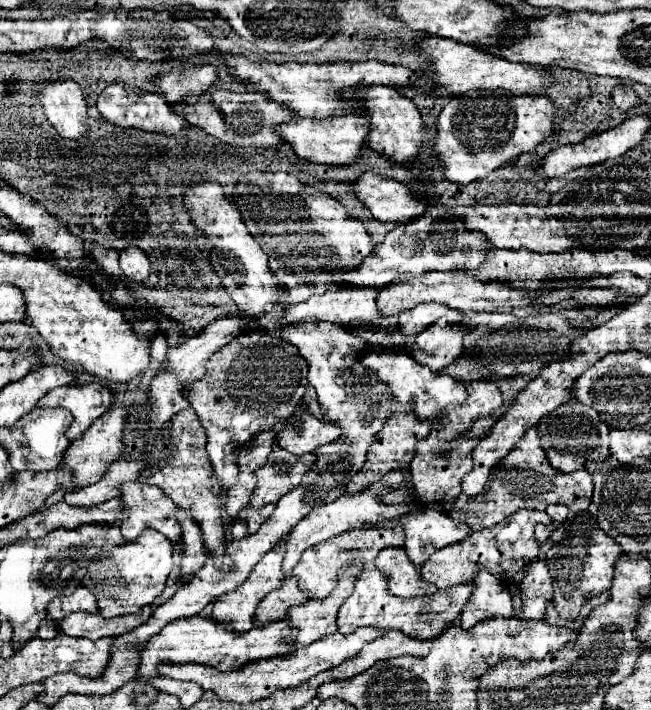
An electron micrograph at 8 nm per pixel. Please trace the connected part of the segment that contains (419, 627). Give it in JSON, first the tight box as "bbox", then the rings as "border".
{"bbox":[337,570,475,639],"border":[[[378,570],[363,571],[356,579],[354,591],[341,605],[339,609],[339,617],[337,617],[337,625],[339,625],[339,633],[353,633],[355,629],[363,627],[363,625],[373,625],[373,627],[381,627],[381,629],[401,629],[407,635],[413,635],[417,639],[429,639],[429,637],[437,637],[447,623],[451,623],[455,619],[455,615],[461,613],[461,609],[465,607],[465,603],[471,597],[471,591],[475,589],[473,583],[459,583],[453,585],[449,589],[437,591],[431,597],[423,597],[423,607],[411,607],[411,599],[401,599],[389,593],[386,577]]]}

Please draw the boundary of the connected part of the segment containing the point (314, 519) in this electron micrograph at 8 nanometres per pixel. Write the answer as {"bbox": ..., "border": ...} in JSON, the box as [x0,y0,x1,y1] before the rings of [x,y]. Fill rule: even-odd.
{"bbox":[283,471,411,577],"border":[[[393,471],[389,473],[387,477],[383,477],[381,481],[373,483],[367,491],[363,493],[357,493],[357,495],[341,495],[337,501],[333,503],[327,503],[323,507],[319,507],[317,511],[311,511],[305,519],[301,519],[285,537],[285,559],[283,559],[283,573],[285,577],[291,575],[293,567],[299,563],[301,559],[301,553],[321,541],[327,541],[329,537],[335,537],[339,533],[345,533],[347,529],[353,529],[353,527],[359,527],[359,525],[365,525],[365,523],[377,523],[377,507],[379,507],[379,495],[387,493],[389,491],[389,485],[401,485],[401,483],[407,483],[411,485],[411,477],[409,475],[403,475],[401,471]]]}

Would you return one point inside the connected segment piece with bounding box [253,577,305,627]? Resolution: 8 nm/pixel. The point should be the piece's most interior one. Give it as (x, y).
(272, 608)

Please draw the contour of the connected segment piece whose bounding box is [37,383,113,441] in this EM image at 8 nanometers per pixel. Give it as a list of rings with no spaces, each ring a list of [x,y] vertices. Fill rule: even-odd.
[[[91,383],[91,385],[67,385],[67,387],[57,387],[49,391],[43,399],[39,399],[37,407],[65,407],[71,411],[73,422],[71,429],[68,429],[66,436],[68,439],[79,438],[95,419],[99,419],[109,405],[113,403],[113,393],[111,389]]]

